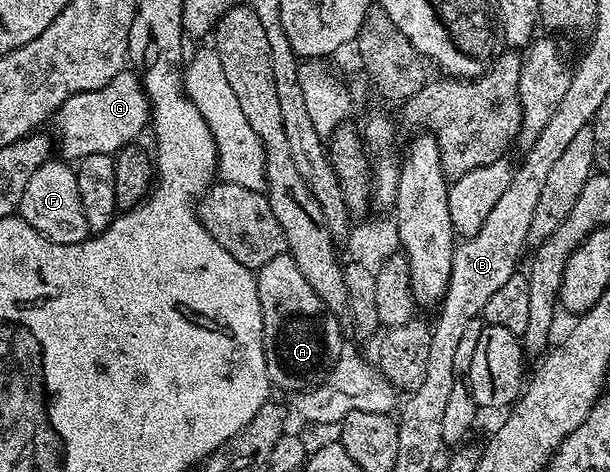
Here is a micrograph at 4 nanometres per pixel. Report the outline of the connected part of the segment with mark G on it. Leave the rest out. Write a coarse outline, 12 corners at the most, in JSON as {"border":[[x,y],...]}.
{"border":[[125,68],[54,115],[58,154],[116,155],[150,122]]}

